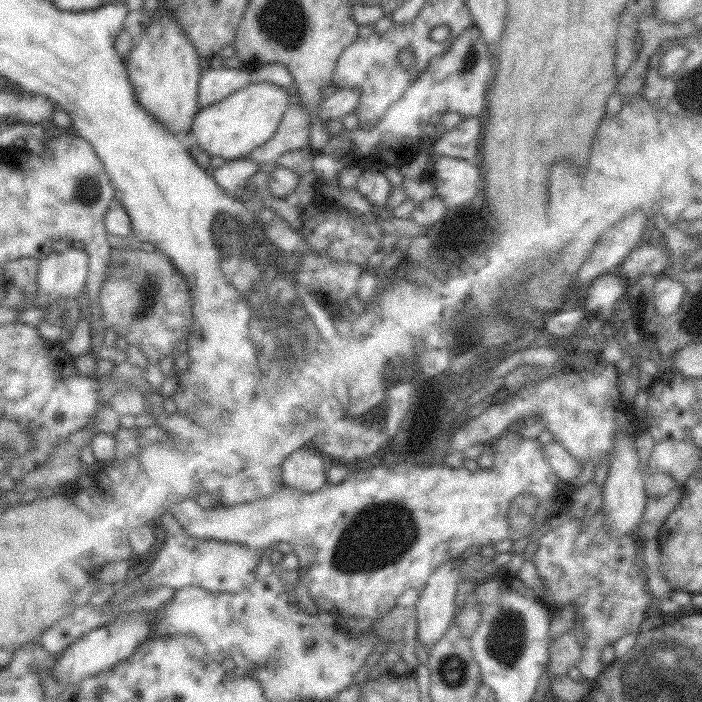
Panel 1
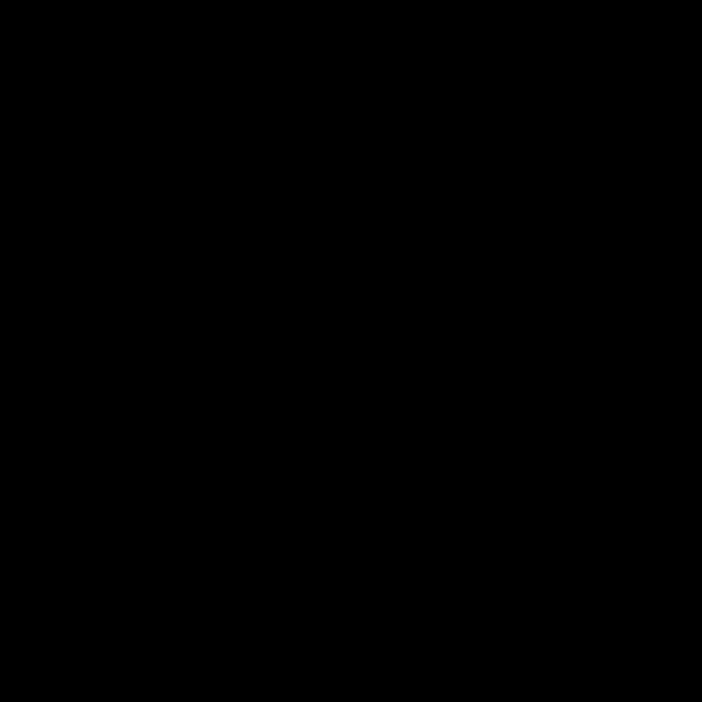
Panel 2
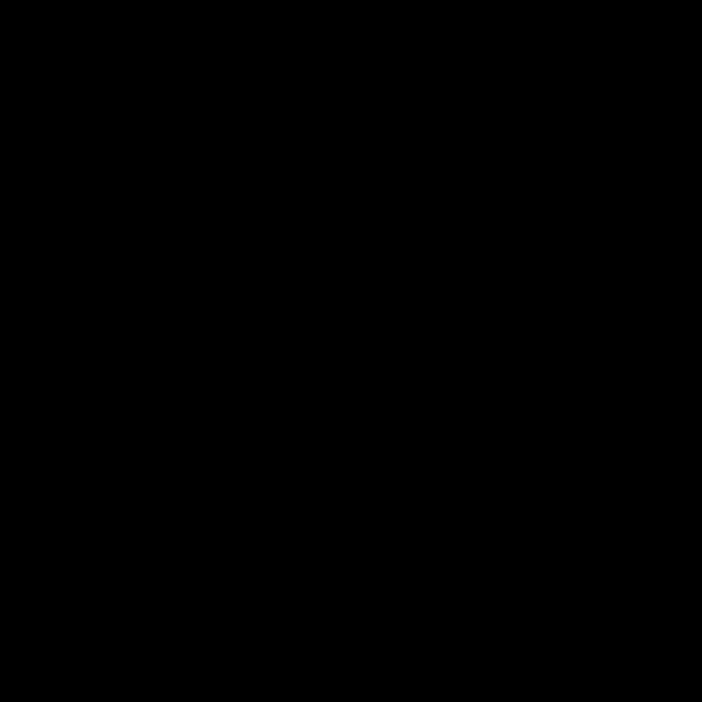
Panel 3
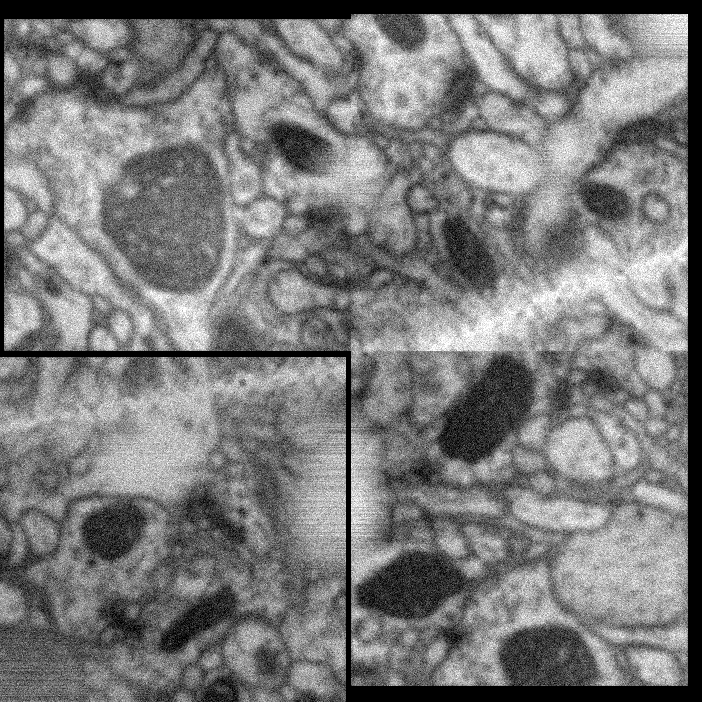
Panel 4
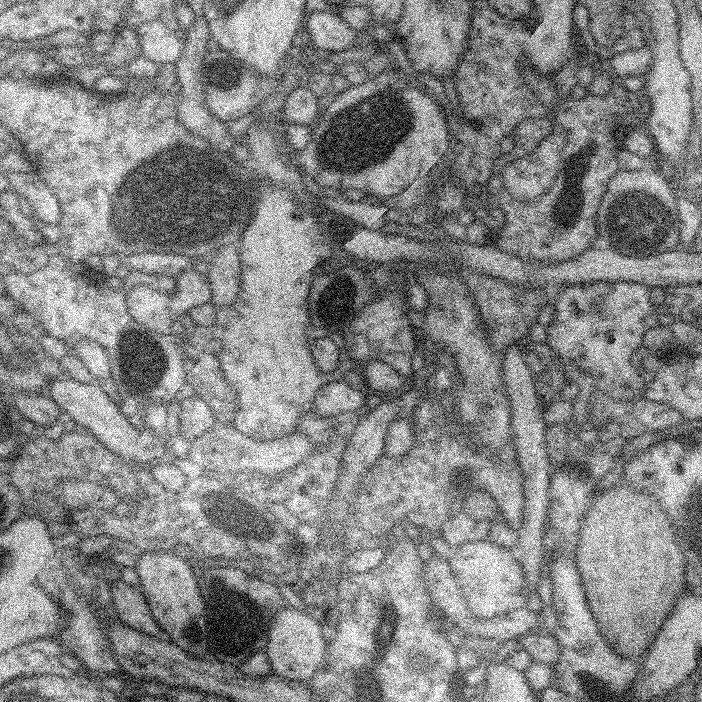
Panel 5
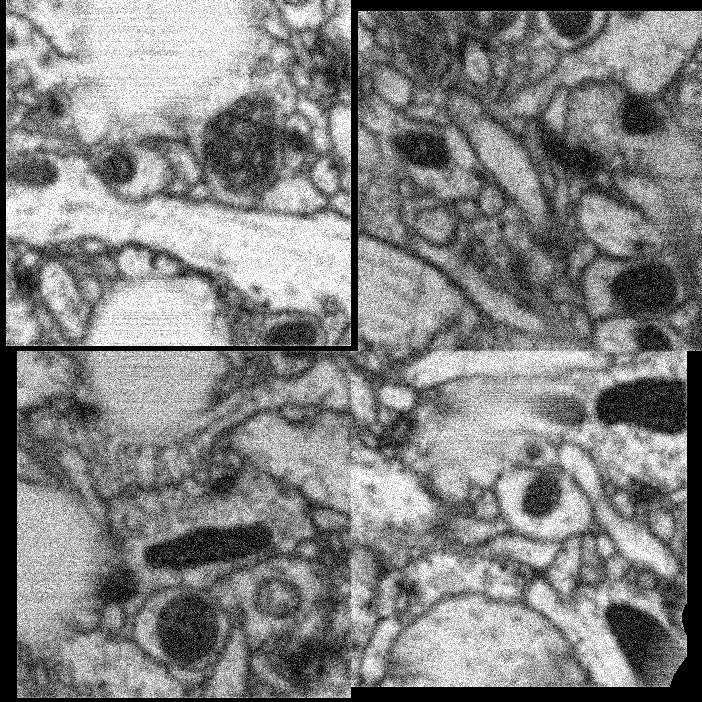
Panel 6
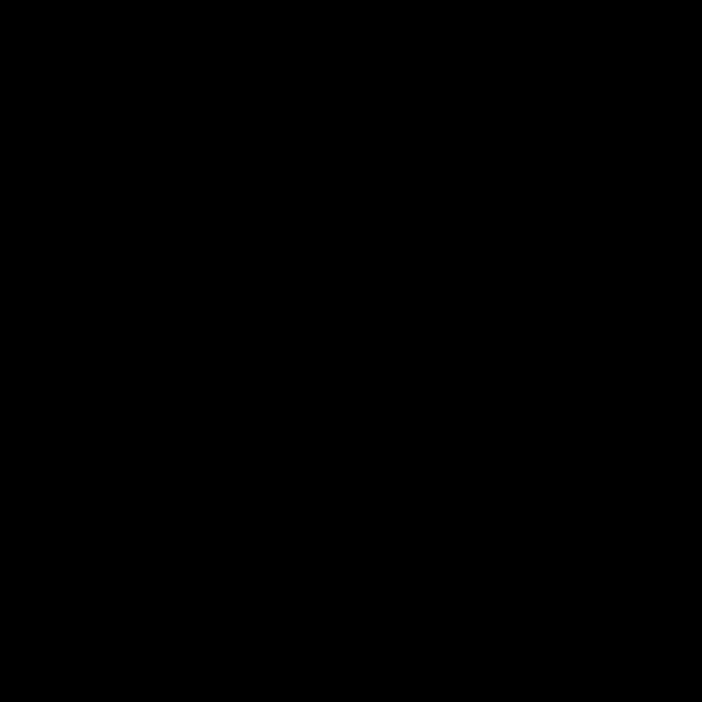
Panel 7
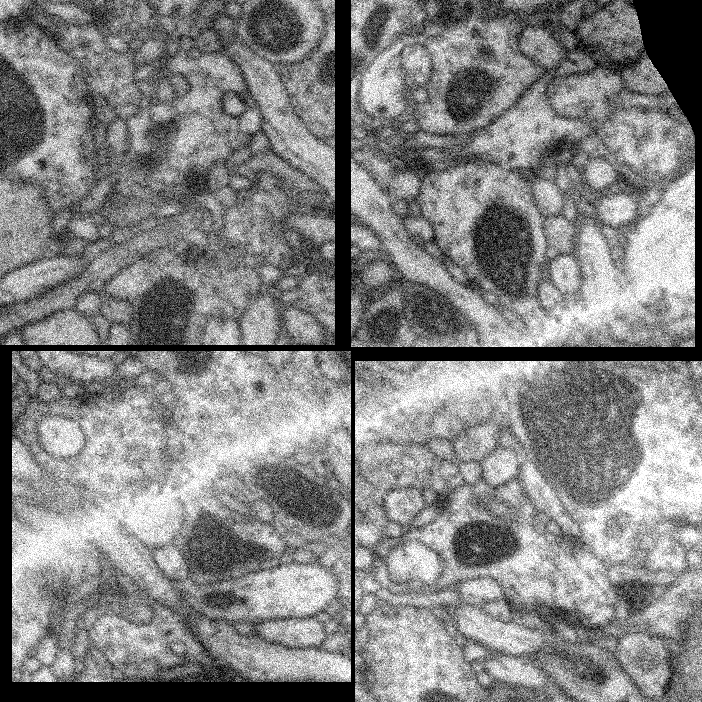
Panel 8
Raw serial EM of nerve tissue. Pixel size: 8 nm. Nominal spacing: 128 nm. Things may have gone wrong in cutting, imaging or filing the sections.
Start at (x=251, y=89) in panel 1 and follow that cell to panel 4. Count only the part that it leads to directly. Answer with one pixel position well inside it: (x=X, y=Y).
(x=493, y=162)

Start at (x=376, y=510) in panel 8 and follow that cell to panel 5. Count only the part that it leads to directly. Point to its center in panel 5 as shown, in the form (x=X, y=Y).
(x=224, y=450)

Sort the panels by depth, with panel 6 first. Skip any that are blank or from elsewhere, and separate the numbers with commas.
6, 5, 8, 4, 1

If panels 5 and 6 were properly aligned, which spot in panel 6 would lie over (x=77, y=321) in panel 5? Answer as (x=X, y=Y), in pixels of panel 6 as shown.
(x=374, y=78)

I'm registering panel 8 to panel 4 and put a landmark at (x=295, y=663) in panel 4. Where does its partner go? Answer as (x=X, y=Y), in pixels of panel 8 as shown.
(x=250, y=42)

